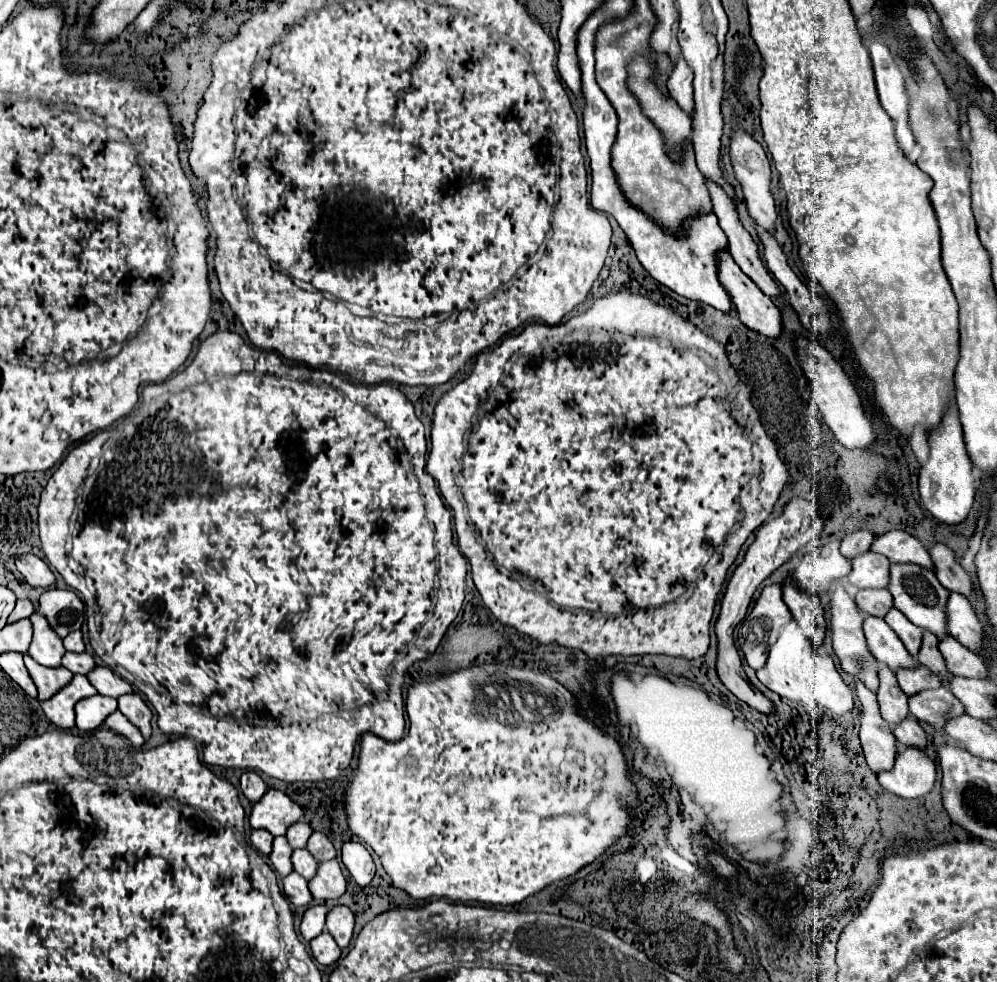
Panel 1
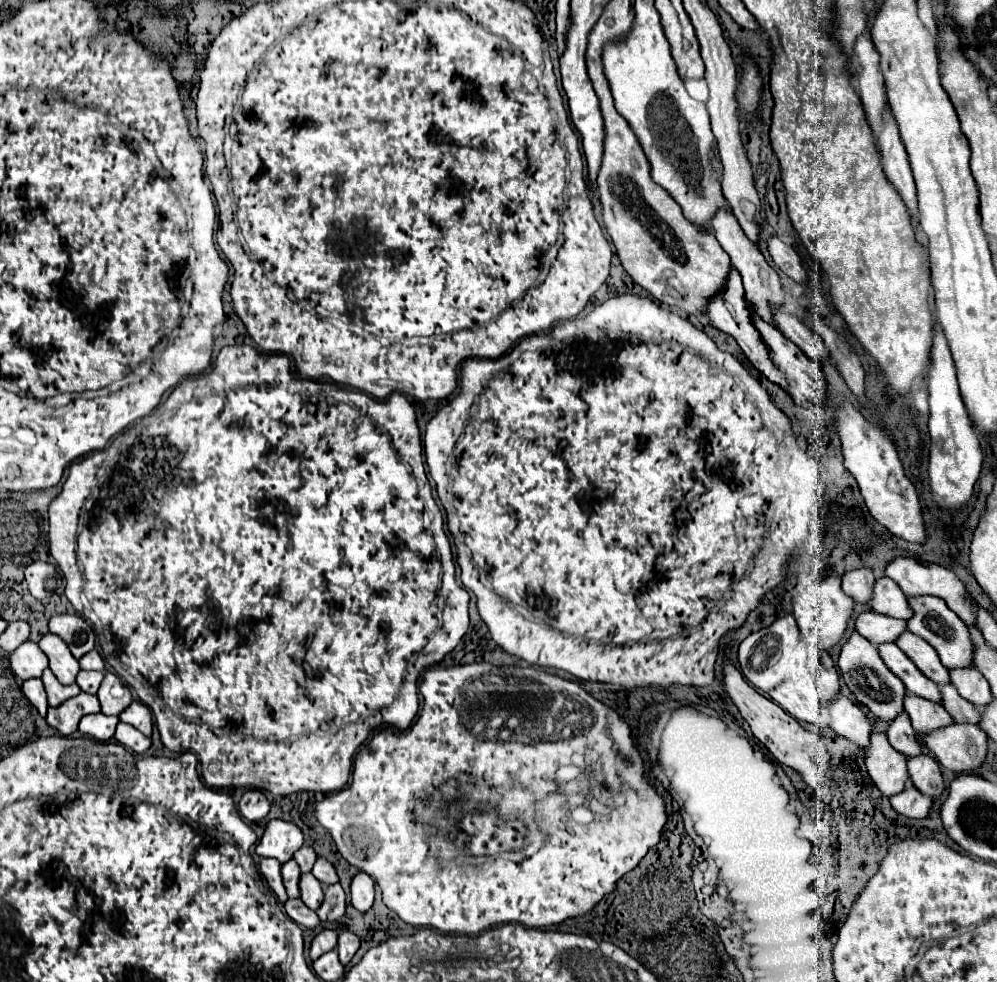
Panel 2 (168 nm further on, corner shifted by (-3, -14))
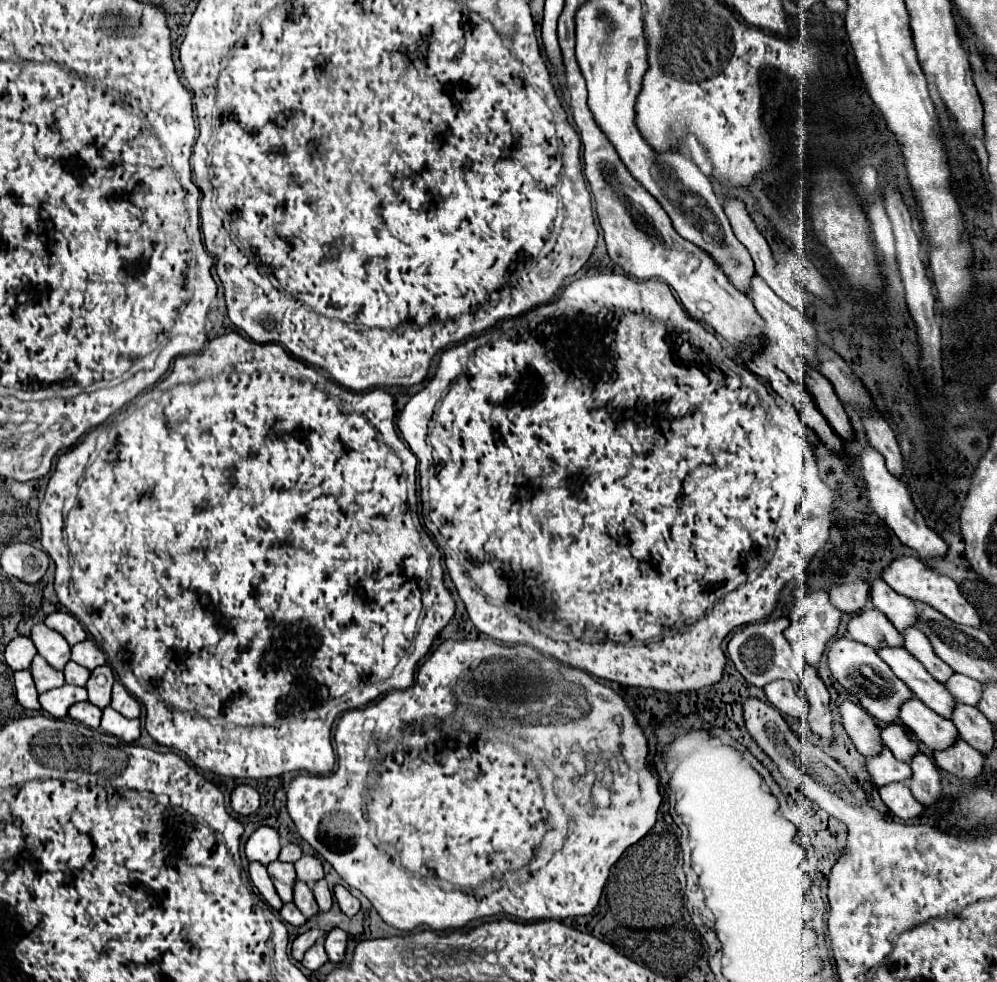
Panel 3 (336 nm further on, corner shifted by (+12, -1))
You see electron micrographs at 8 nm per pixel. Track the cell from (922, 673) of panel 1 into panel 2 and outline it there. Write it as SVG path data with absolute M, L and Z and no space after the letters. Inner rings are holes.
M907 694L905 698L905 712L909 714L911 726L919 734L931 734L939 728L951 726L953 718L947 714L947 710L935 702L927 702L923 698L917 698L913 694Z

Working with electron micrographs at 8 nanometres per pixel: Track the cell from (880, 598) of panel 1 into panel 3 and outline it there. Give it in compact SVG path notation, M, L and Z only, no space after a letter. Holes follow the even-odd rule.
M864 609L850 617L848 633L854 641L870 645L872 649L888 647L902 647L902 635L892 629L892 623L878 611L878 609Z

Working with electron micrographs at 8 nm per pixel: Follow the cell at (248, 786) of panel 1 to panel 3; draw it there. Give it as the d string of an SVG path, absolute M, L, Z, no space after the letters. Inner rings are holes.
M238 785L230 795L230 805L240 815L250 815L258 809L258 791L250 785Z

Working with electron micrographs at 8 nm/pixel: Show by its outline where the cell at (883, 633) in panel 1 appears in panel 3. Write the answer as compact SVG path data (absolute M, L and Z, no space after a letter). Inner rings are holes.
M882 647L878 649L878 655L882 661L886 661L892 669L892 673L908 685L908 689L930 709L940 713L942 717L950 717L952 707L956 705L956 699L946 691L946 687L936 681L924 665L920 665L914 657L910 657L908 651L902 647Z

